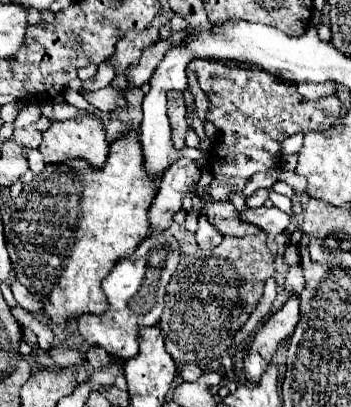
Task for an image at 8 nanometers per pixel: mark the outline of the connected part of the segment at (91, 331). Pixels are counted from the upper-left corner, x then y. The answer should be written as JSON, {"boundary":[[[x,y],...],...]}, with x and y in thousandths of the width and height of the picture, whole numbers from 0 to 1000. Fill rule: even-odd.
{"boundary":[[[481,565],[470,570],[430,570],[368,634],[345,634],[311,683],[288,698],[299,727],[311,737],[311,762],[271,776],[271,771],[231,771],[219,781],[225,816],[254,850],[299,855],[333,885],[368,885],[396,870],[396,806],[402,801],[447,801],[464,742],[470,742],[470,708],[504,663],[510,649],[510,595],[493,585]]]}

